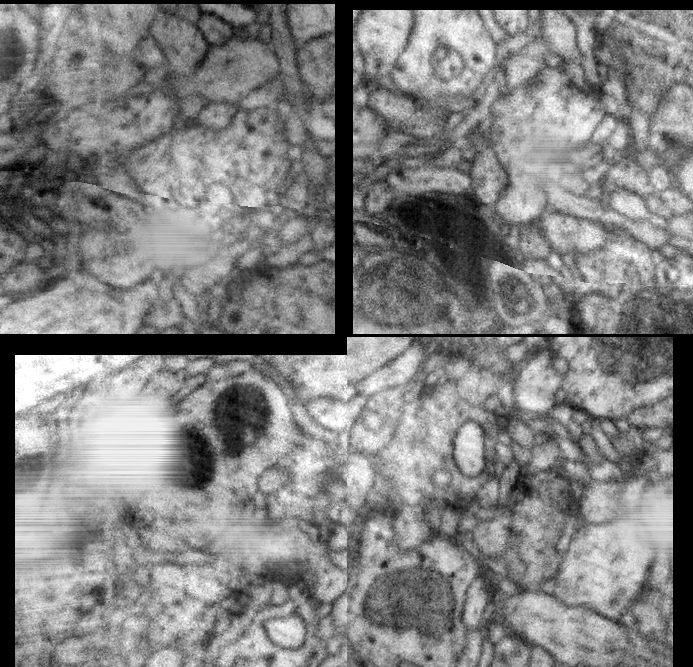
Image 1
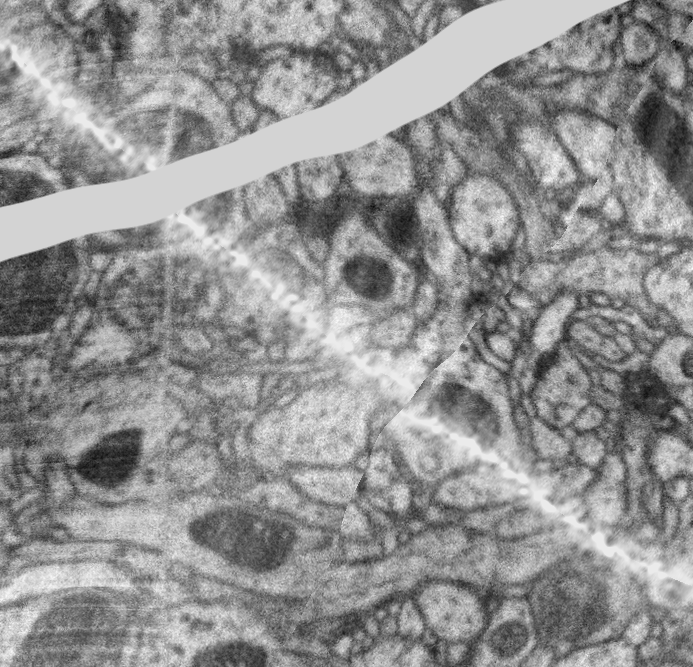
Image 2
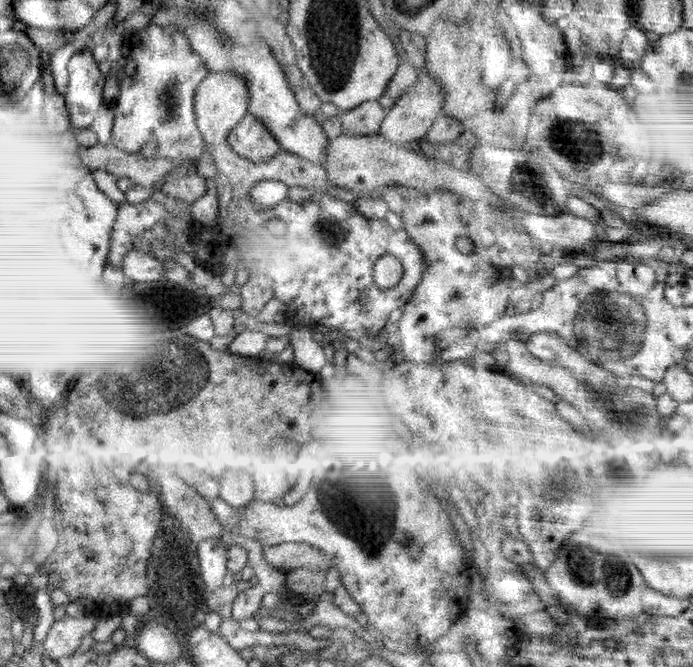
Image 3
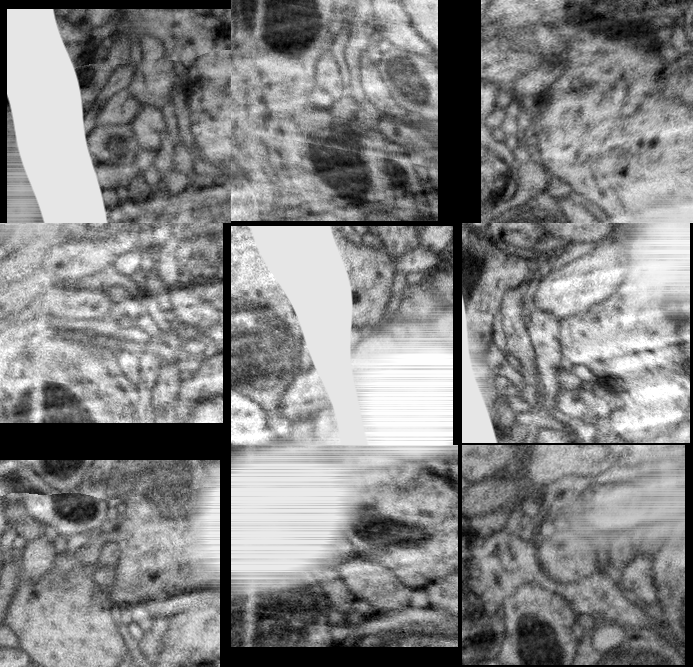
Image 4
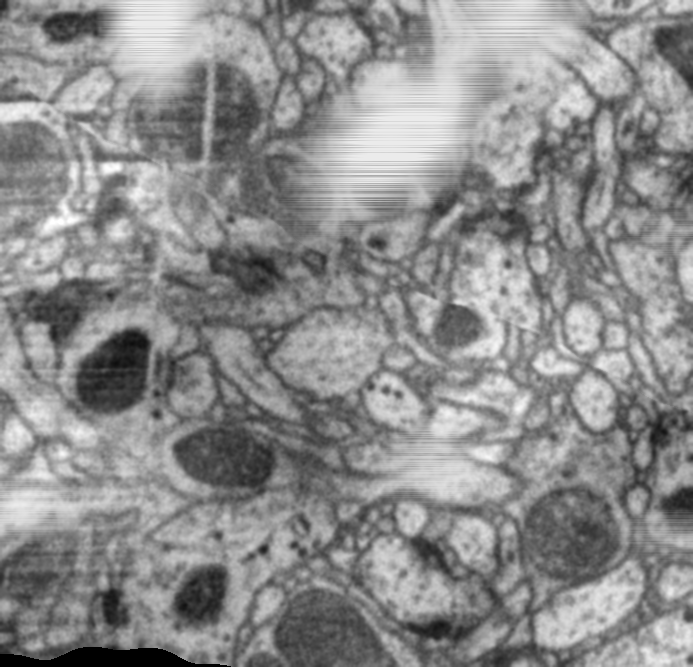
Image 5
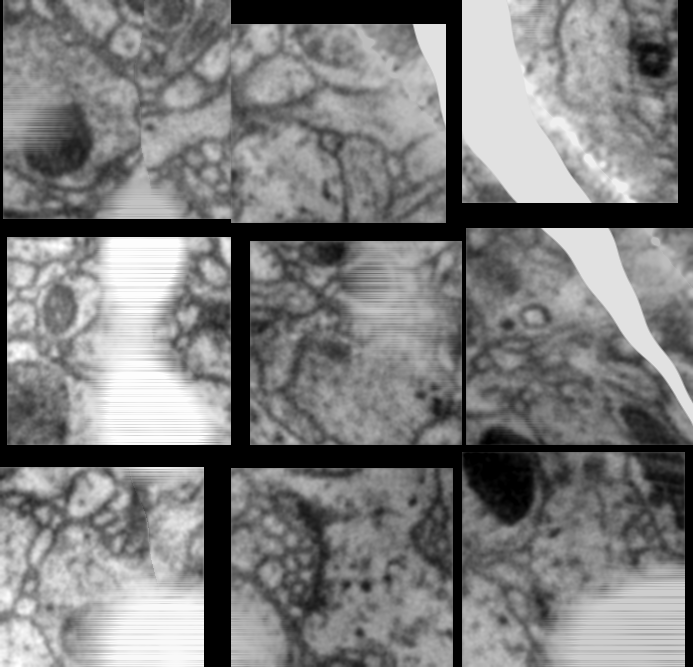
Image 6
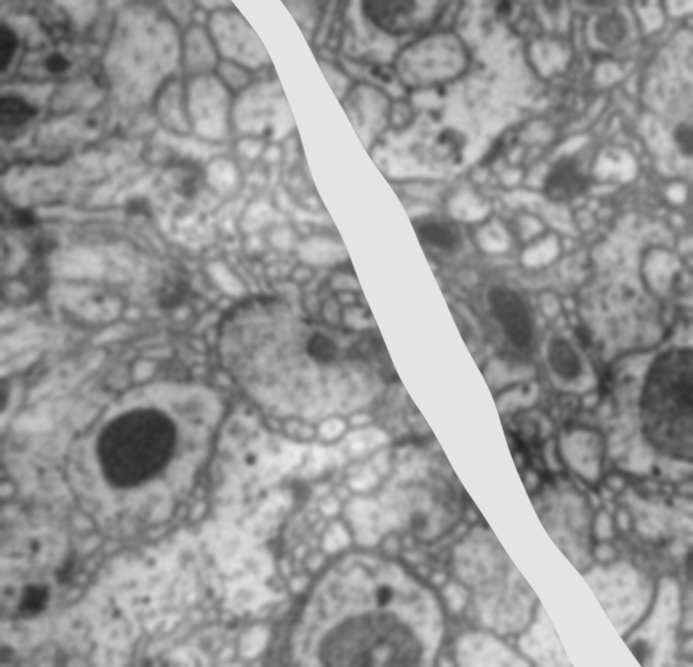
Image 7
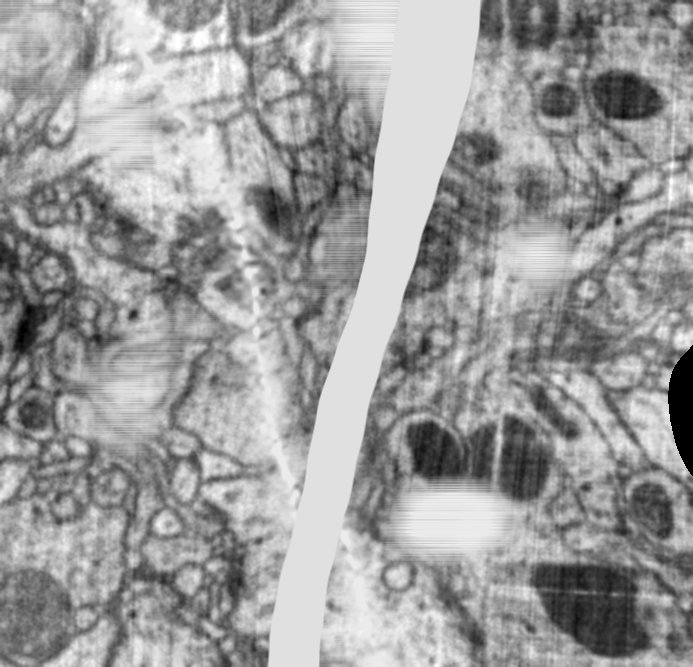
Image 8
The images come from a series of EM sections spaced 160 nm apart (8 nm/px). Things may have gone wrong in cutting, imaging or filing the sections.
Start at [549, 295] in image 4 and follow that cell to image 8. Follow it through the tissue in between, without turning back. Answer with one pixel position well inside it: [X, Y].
[115, 86]

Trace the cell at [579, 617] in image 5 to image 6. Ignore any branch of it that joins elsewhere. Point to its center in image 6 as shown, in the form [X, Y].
[15, 654]

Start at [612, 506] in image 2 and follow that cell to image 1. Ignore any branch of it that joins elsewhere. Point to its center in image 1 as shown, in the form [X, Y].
[533, 390]

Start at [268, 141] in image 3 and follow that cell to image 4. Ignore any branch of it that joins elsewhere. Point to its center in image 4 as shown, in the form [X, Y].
[538, 642]

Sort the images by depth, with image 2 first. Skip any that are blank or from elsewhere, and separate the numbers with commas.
2, 5, 4, 8, 6, 7, 1, 3

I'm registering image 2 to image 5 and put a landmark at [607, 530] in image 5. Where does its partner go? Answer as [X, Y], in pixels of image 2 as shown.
[612, 596]

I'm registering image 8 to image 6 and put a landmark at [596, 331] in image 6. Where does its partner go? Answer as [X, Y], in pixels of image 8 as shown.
[505, 317]

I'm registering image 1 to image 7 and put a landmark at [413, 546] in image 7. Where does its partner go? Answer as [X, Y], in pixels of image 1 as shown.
[431, 503]

